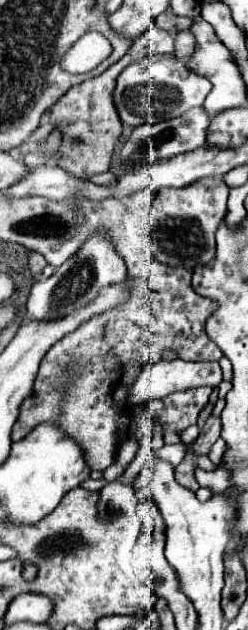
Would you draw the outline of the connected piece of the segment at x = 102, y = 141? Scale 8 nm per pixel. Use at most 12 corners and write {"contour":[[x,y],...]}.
{"contour":[[140,36],[100,76],[50,110],[60,168],[80,180],[110,168],[122,134],[118,74],[172,40]]}

